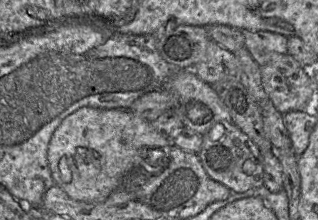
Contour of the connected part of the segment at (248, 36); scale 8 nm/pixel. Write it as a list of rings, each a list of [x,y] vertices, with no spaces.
[[[241,30],[245,47],[259,66],[265,65],[272,56],[288,53],[288,37],[270,31]]]

